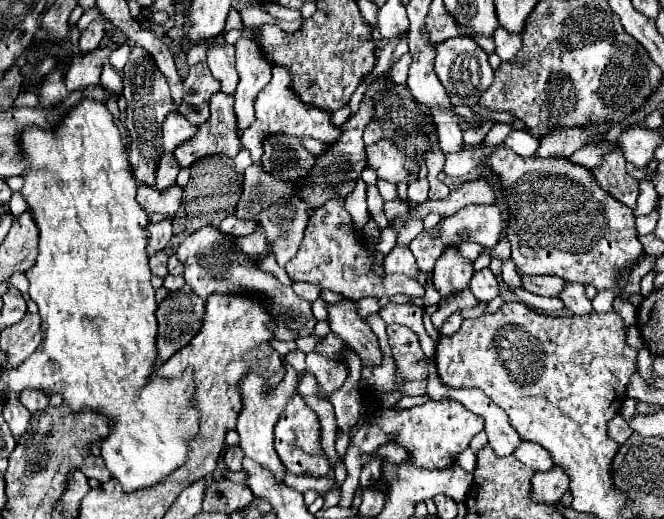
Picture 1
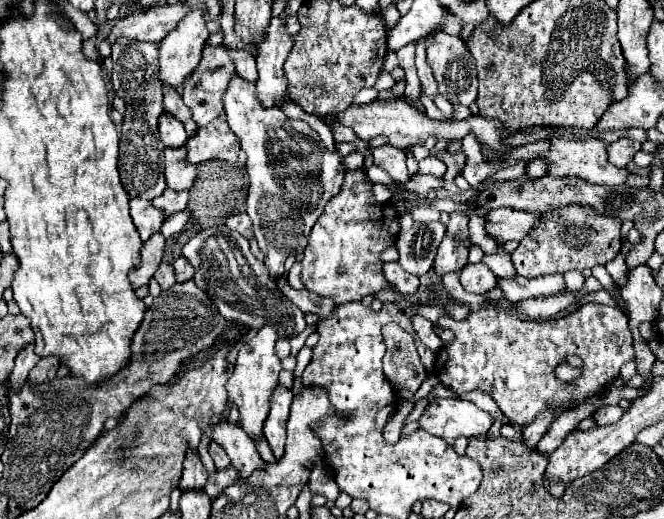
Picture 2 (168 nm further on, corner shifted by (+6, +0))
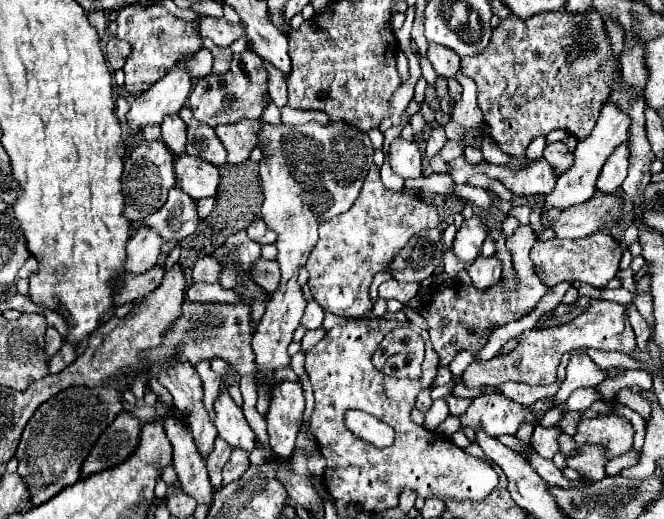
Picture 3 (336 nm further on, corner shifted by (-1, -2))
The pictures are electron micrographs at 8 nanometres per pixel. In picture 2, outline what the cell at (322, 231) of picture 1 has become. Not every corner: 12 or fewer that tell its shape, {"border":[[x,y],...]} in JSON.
{"border":[[348,170],[302,258],[310,292],[346,304],[390,288],[376,248],[396,242],[390,202]]}

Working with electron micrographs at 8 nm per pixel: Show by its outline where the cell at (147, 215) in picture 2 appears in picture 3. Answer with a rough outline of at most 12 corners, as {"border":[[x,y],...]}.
{"border":[[141,226],[127,246],[127,272],[157,264],[163,238]]}

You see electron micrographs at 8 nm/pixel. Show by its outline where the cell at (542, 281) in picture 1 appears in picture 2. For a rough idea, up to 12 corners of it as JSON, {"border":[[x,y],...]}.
{"border":[[496,242],[494,254],[484,256],[484,264],[498,278],[516,276],[504,242]]}

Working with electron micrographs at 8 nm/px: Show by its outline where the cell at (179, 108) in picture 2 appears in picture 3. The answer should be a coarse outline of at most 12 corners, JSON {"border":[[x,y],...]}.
{"border":[[181,110],[189,142],[185,152],[215,166],[225,164],[225,148],[211,126]]}

